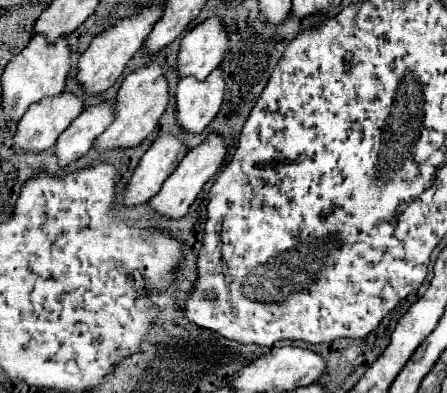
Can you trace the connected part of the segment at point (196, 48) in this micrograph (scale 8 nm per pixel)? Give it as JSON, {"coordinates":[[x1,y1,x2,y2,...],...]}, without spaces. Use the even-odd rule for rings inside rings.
{"coordinates":[[209,17,193,27,181,39,179,77,193,75,207,79,207,75,223,61,229,51,229,35,219,17]]}

